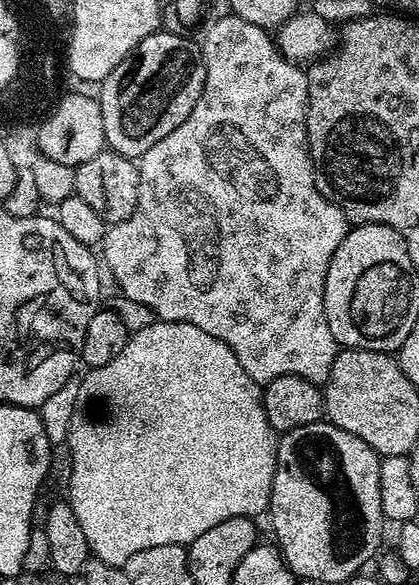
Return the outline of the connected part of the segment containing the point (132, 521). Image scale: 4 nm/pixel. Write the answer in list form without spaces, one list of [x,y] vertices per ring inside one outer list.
[[[155,319],[154,324],[146,324],[143,328],[134,328],[128,342],[112,362],[99,368],[91,368],[85,374],[82,385],[78,388],[78,401],[74,404],[74,413],[70,416],[70,436],[68,443],[72,452],[72,478],[68,489],[68,503],[84,529],[84,538],[88,538],[88,546],[93,559],[102,560],[106,564],[124,566],[132,554],[139,550],[149,550],[152,546],[172,546],[180,544],[188,546],[204,530],[212,530],[212,526],[224,522],[228,518],[249,516],[258,518],[270,507],[272,482],[276,470],[276,454],[278,453],[278,436],[274,427],[268,422],[262,405],[262,388],[244,371],[244,366],[232,354],[232,350],[220,338],[212,338],[200,326],[192,326],[188,322],[172,322]]]

